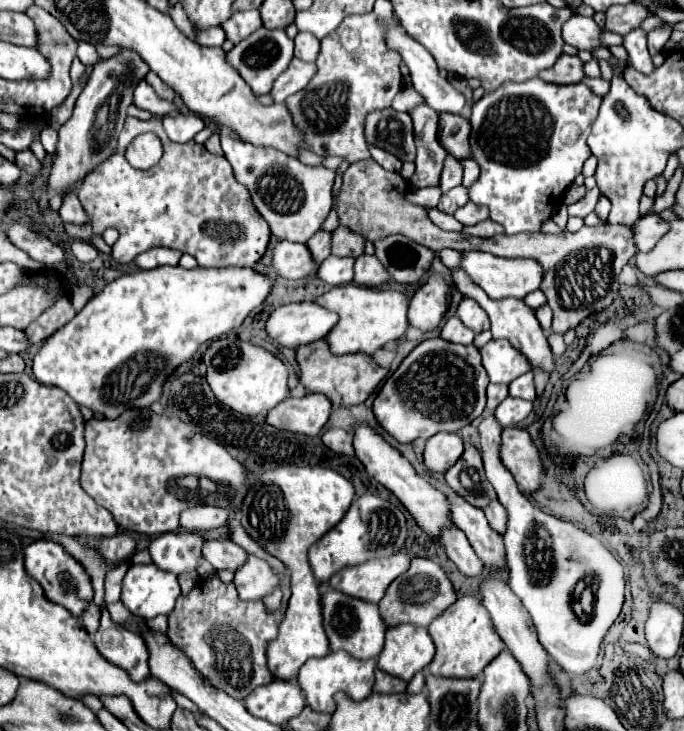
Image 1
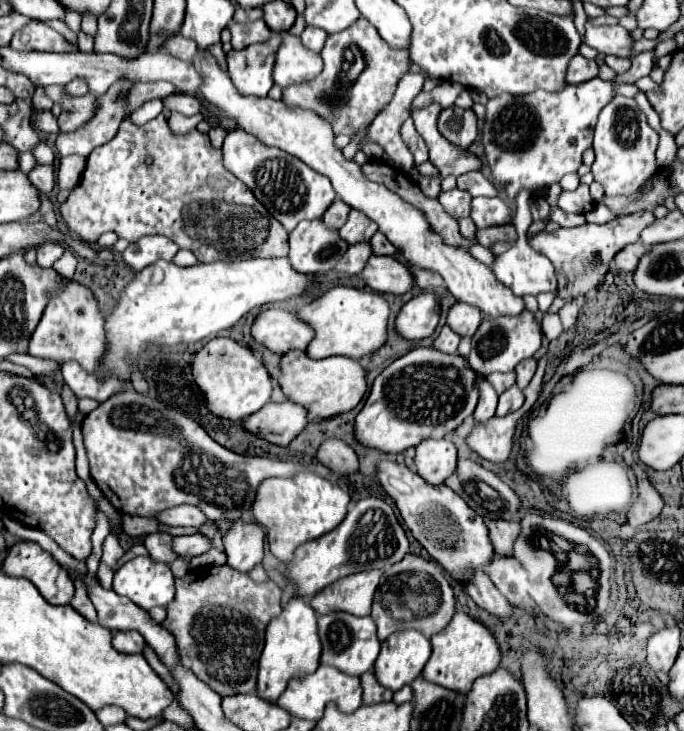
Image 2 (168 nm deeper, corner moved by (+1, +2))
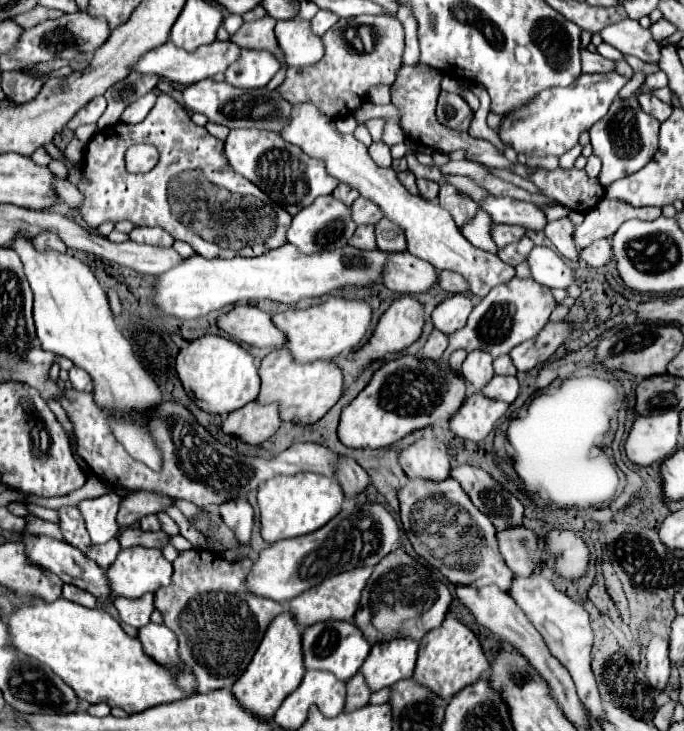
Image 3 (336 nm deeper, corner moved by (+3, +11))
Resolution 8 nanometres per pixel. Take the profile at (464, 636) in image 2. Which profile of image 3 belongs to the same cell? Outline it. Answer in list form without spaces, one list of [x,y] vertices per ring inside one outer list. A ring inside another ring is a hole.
[[[447,616],[439,628],[431,630],[429,634],[425,634],[425,638],[421,638],[419,658],[417,658],[417,668],[415,668],[413,680],[425,684],[429,690],[433,690],[441,698],[449,700],[461,688],[465,688],[467,684],[473,684],[477,678],[481,678],[489,668],[491,668],[491,664],[483,652],[479,638],[475,636],[475,632],[471,628],[467,628],[463,622],[459,622],[457,618]]]

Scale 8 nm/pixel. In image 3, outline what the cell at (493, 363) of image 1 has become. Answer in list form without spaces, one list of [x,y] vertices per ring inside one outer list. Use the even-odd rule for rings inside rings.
[[[513,278],[509,284],[501,284],[501,286],[493,288],[485,298],[481,298],[475,304],[465,328],[461,328],[459,332],[449,336],[449,348],[439,364],[447,366],[449,354],[457,348],[465,348],[467,352],[483,350],[483,352],[489,352],[493,358],[509,354],[517,344],[531,340],[537,336],[537,332],[541,332],[541,328],[547,324],[553,308],[555,308],[555,300],[553,300],[549,288],[537,284],[531,278],[527,278],[527,280]]]

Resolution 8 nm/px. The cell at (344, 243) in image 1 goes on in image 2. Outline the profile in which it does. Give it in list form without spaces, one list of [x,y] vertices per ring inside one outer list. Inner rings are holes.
[[[351,211],[349,217],[347,217],[347,223],[339,229],[339,235],[343,239],[347,239],[349,245],[353,243],[359,243],[359,241],[369,241],[377,231],[377,225],[375,221],[367,219],[361,211]]]

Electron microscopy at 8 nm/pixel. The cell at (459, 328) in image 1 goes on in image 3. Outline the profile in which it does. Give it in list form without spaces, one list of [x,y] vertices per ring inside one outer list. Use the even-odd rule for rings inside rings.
[[[433,330],[429,334],[427,344],[423,346],[421,358],[425,358],[425,360],[437,360],[437,358],[443,356],[443,352],[447,350],[447,346],[449,346],[449,336],[443,334],[441,330]]]

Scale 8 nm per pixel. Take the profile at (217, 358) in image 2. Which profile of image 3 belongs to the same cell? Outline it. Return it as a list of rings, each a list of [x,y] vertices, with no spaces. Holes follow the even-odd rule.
[[[203,336],[189,342],[177,356],[177,376],[185,390],[195,394],[197,406],[209,414],[227,416],[247,402],[257,400],[261,380],[253,356],[237,342],[221,336]]]

